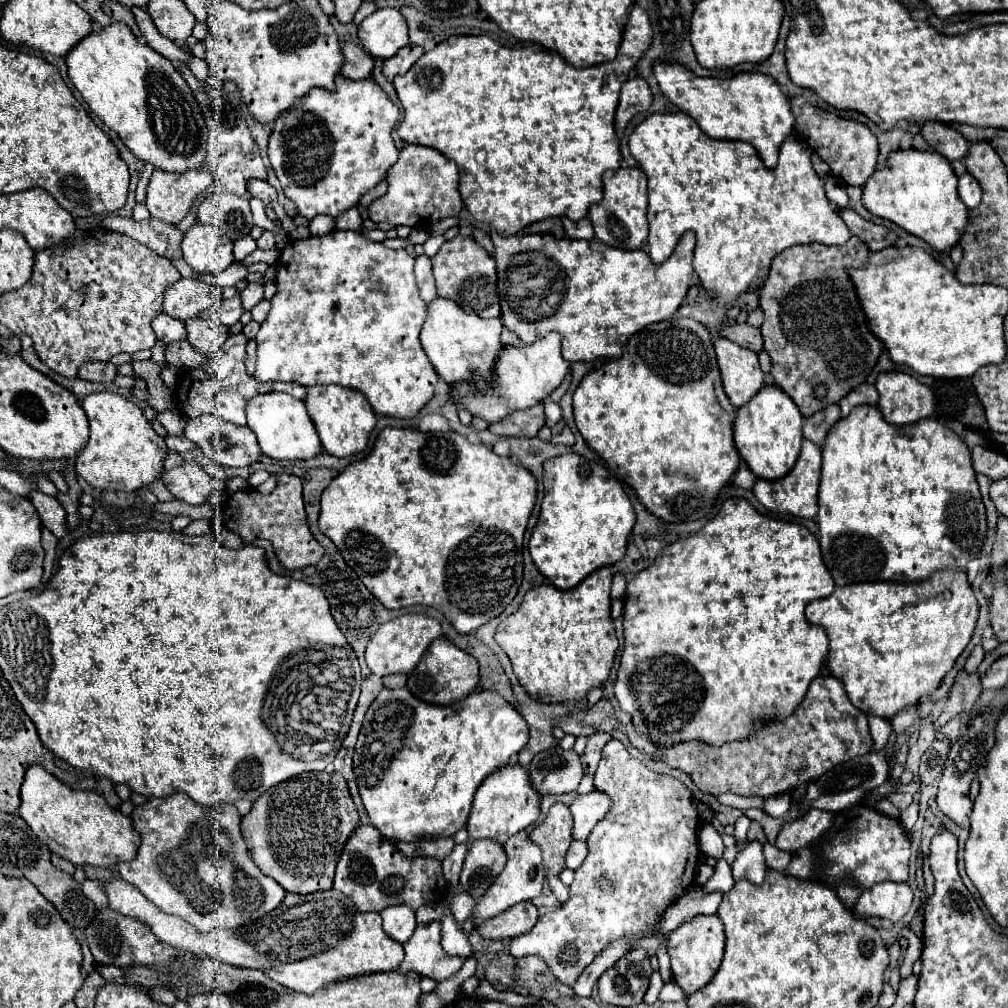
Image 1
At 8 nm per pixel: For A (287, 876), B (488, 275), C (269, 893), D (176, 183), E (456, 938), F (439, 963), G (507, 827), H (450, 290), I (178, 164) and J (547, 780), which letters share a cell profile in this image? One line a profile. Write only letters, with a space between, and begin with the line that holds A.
A
B H
C
D
E
F
G
I
J

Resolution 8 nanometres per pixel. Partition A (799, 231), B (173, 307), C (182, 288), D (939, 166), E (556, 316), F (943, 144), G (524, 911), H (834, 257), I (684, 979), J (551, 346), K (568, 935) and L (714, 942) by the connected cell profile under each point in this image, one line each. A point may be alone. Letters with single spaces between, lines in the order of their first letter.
A
B C
D
E
F
G
H
I L
J
K

